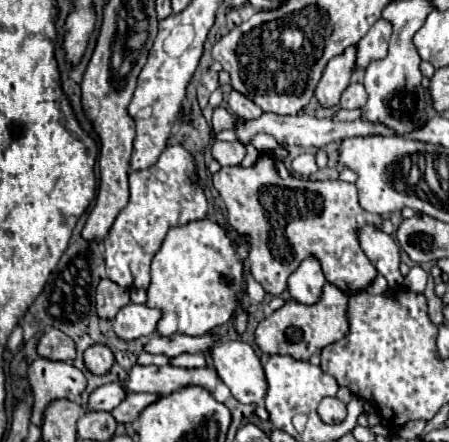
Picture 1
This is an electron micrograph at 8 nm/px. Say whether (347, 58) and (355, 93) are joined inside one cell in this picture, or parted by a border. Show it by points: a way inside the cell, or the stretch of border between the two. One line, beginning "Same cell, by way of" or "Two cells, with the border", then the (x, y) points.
Two cells, with the border (339, 106), (340, 96), (343, 94), (343, 91), (345, 91), (345, 89), (347, 89), (347, 87), (350, 85), (350, 82)

